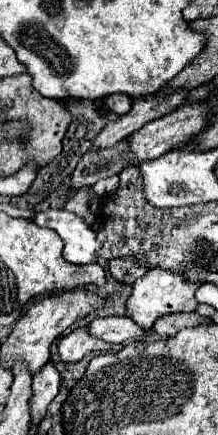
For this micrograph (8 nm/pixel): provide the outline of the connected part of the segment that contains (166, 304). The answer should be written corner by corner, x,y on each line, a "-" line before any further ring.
151,268
147,270
147,274
143,278
137,278
133,282
133,290
131,290
131,296
127,300
127,306
125,306
125,316
129,318
137,318
137,324
149,332
151,326
155,324
157,318
165,316
165,314
173,314
173,312
193,312
197,308
197,300
195,300
195,290
197,290
199,284
191,284
187,280
183,280
179,274
173,274
173,272
167,272
167,270
161,270
161,268

